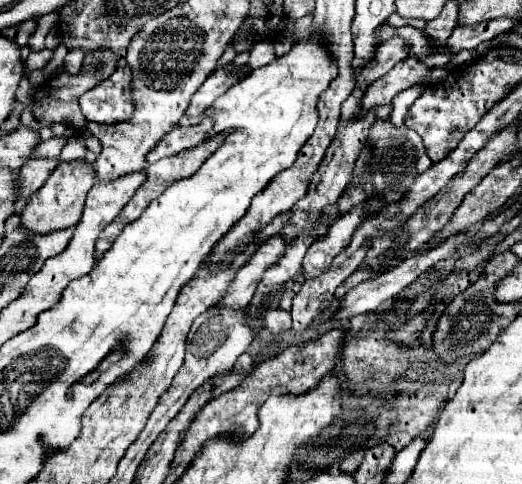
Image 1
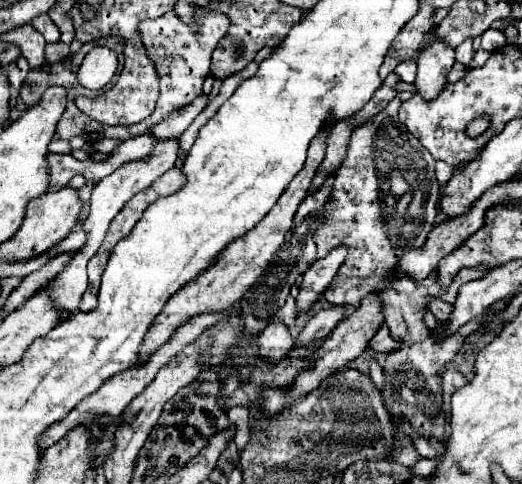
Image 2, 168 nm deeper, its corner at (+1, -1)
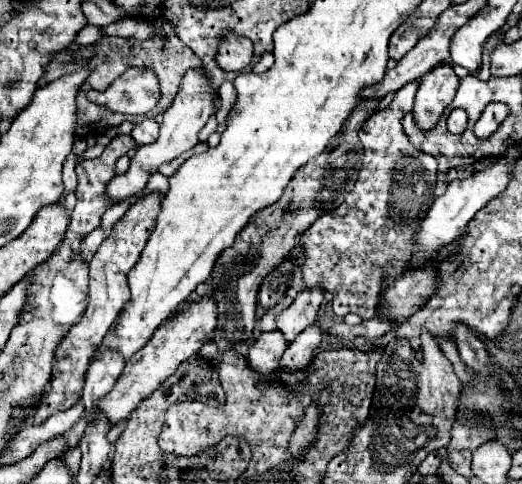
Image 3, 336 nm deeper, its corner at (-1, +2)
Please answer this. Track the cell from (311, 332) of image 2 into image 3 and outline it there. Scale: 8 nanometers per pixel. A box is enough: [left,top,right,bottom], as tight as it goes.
[279,325,323,371]

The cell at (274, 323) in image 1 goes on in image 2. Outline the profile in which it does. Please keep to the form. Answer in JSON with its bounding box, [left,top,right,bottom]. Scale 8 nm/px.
[257,322,293,362]

